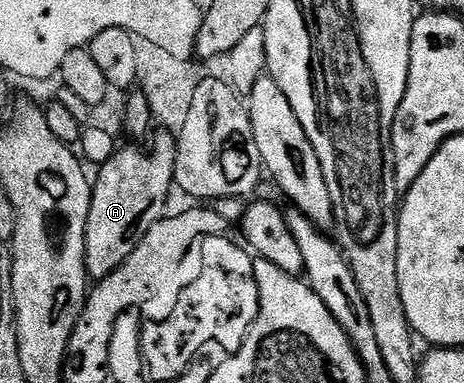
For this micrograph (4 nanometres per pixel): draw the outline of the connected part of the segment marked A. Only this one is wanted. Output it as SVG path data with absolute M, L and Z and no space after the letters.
M174 133L159 134L151 146L151 158L143 154L131 154L126 158L119 152L111 161L98 167L99 175L93 178L89 220L85 228L87 273L92 279L109 276L129 260L146 233L164 217L167 197L175 186L176 145Z

